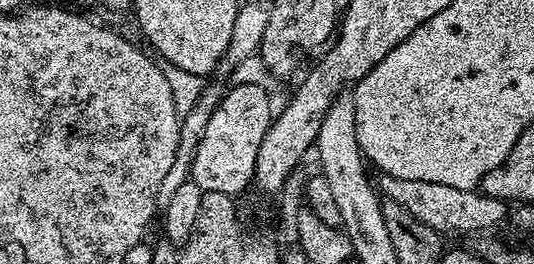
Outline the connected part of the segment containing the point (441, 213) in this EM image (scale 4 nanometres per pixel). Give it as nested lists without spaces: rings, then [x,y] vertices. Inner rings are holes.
[[[381,174],[377,180],[378,193],[384,199],[401,205],[412,216],[427,224],[440,234],[461,232],[489,232],[509,214],[508,203],[500,198],[487,197],[474,190],[448,187],[445,184],[431,184],[423,180],[399,180],[390,174]]]

